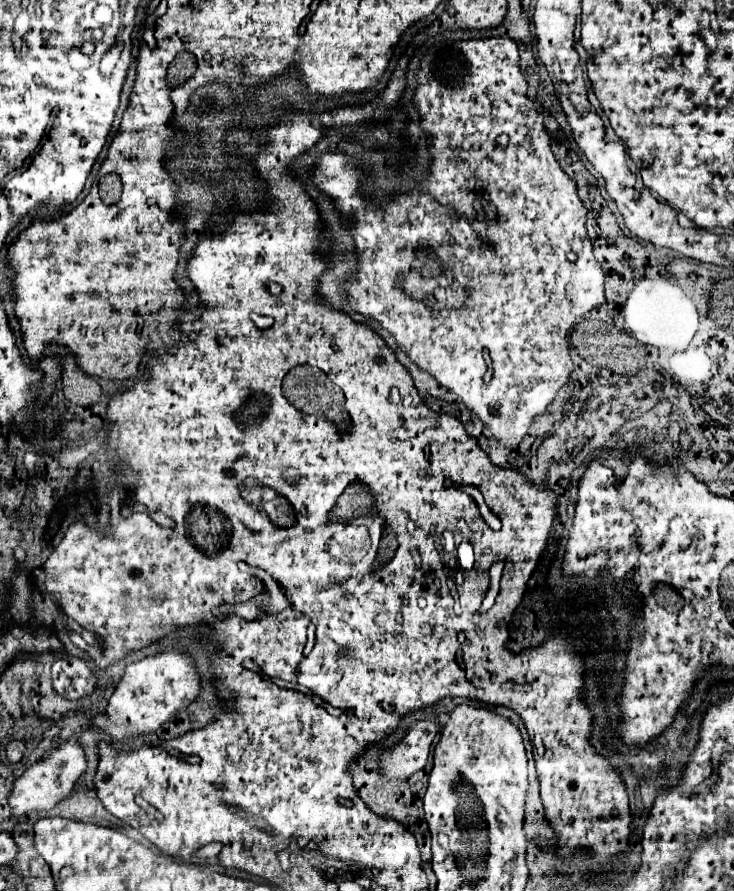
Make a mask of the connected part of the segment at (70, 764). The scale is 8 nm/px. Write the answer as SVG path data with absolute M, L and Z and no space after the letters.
M72 736L66 744L54 748L52 752L48 752L40 762L30 766L20 776L20 780L14 782L12 796L10 796L10 808L12 808L16 818L24 818L30 812L50 812L54 806L58 806L60 800L64 800L68 796L68 792L72 790L74 782L86 770L84 750L82 750L82 746L80 746L80 742L76 738L78 736Z

